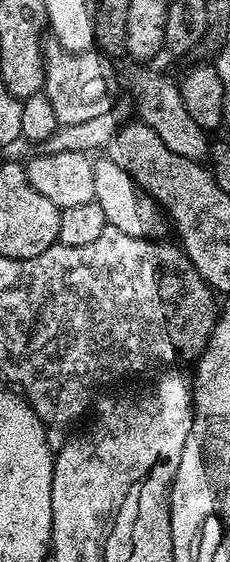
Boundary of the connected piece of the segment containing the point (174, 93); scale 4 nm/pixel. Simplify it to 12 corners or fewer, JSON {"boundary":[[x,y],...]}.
{"boundary":[[130,79],[137,118],[172,153],[207,158],[207,132],[192,121],[175,80]]}

